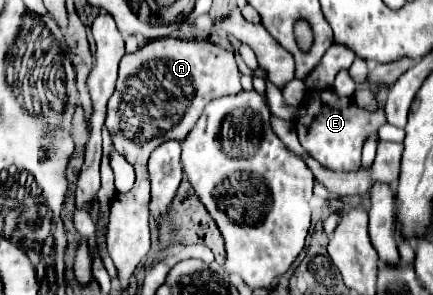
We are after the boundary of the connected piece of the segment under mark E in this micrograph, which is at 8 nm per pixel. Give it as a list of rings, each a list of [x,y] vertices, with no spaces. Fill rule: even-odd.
[[[325,89],[321,93],[309,93],[305,105],[301,105],[301,115],[295,123],[299,143],[331,171],[355,171],[361,165],[361,147],[369,133],[375,133],[379,125],[383,125],[383,91],[379,95],[379,111],[367,113],[359,109],[351,97],[337,97],[333,89]]]

